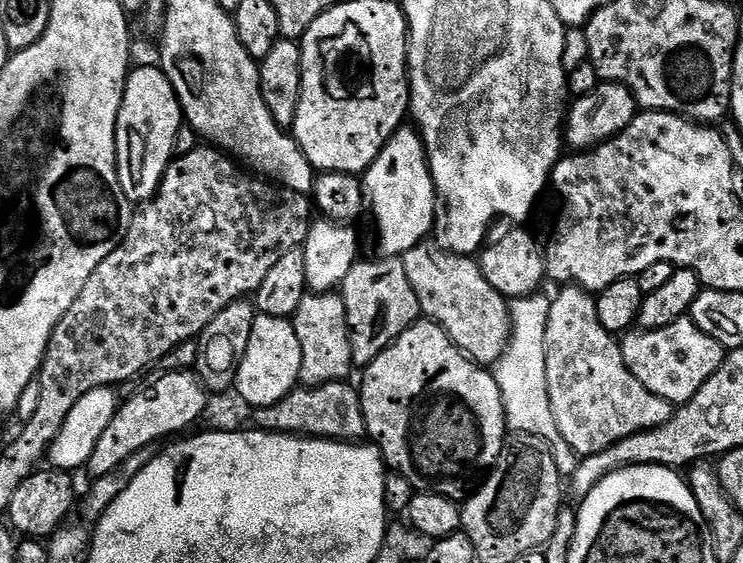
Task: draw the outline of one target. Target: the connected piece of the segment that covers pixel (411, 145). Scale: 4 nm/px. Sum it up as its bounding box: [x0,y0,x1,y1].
[362,126,438,258]

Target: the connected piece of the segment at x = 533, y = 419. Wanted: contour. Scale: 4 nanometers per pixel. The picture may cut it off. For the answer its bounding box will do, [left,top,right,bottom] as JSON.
[494,294,578,478]

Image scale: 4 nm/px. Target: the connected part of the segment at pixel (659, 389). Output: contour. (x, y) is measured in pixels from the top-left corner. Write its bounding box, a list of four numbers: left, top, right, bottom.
[619,318,726,406]

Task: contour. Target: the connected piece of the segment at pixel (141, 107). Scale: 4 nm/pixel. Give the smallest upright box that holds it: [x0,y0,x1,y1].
[116,67,181,205]

